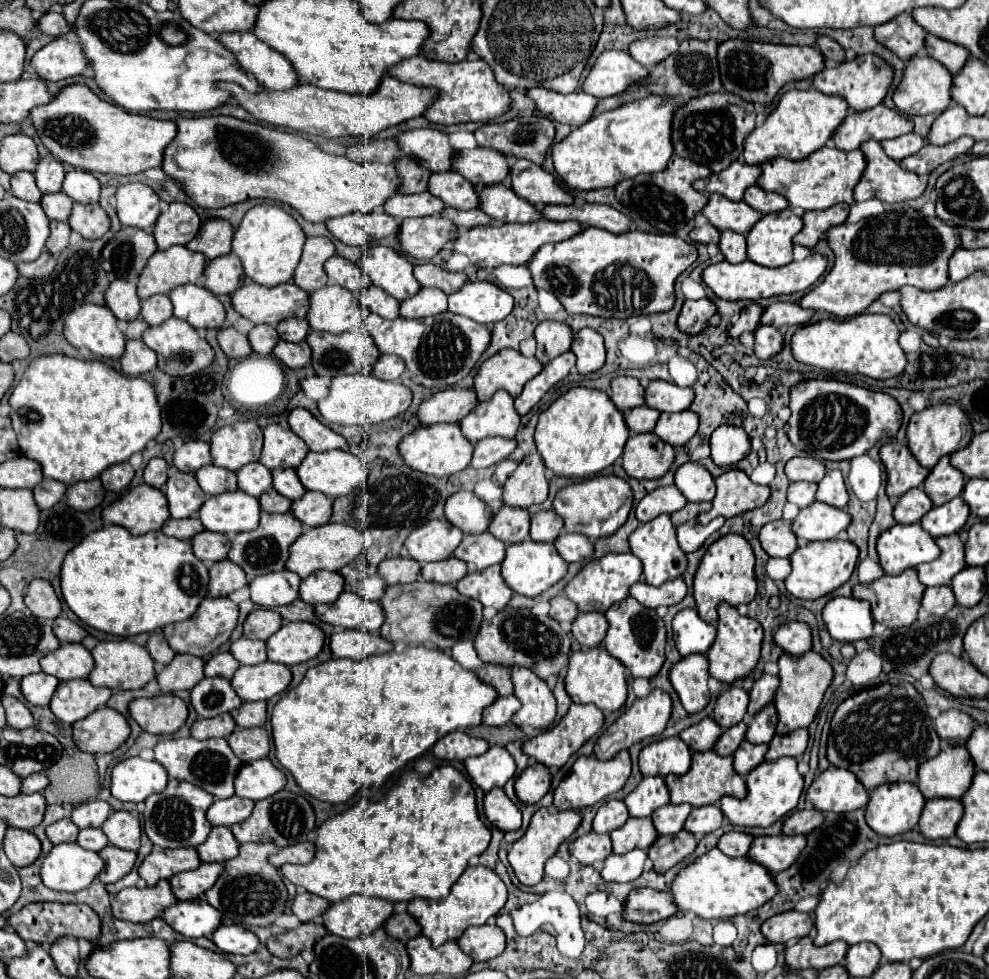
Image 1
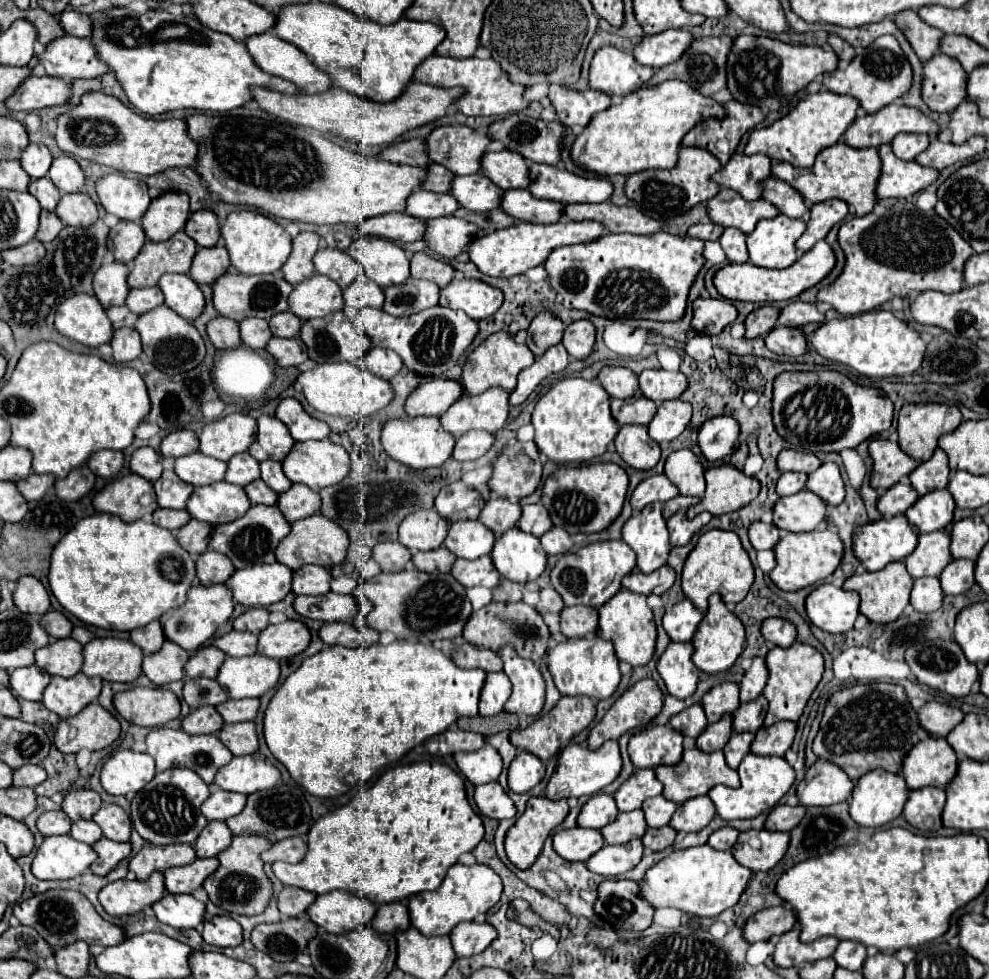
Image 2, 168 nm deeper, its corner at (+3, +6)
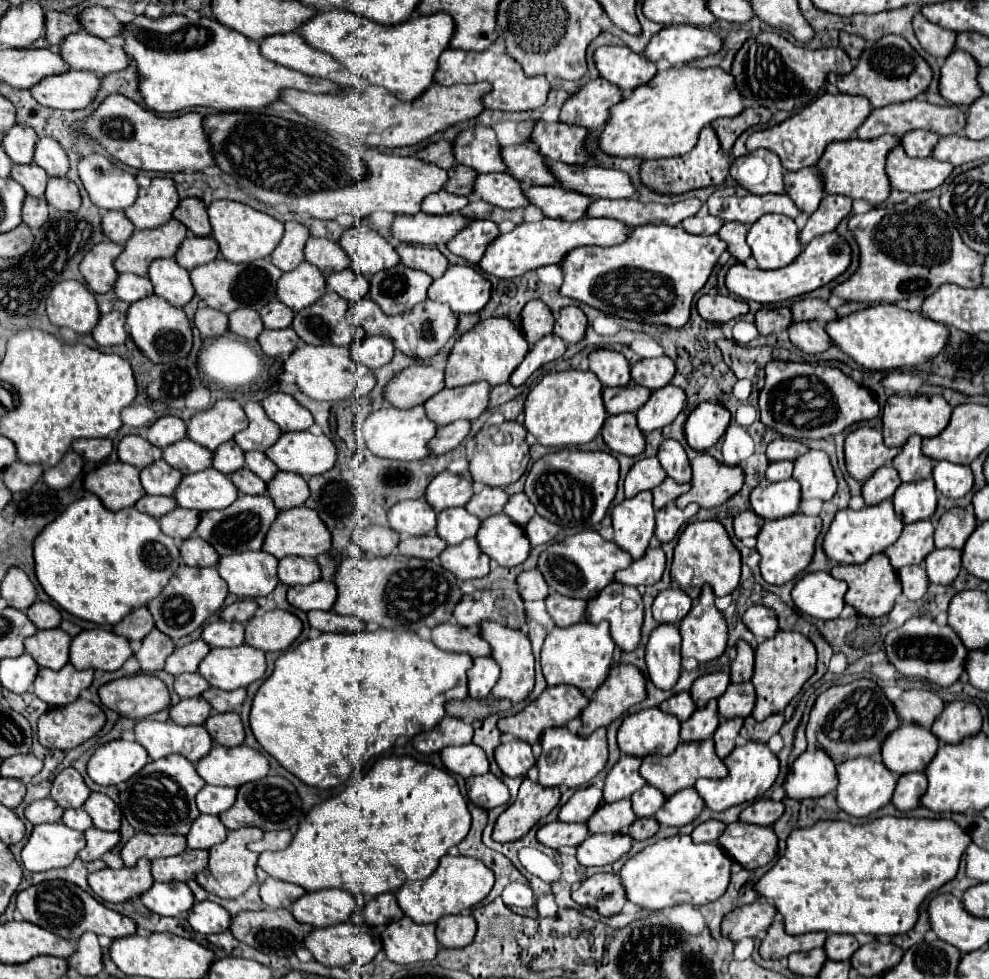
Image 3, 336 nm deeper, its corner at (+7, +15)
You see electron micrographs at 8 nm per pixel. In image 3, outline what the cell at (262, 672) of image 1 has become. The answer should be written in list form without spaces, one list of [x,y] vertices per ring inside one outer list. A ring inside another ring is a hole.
[[[246,643],[230,649],[210,649],[210,653],[202,659],[198,673],[210,683],[210,687],[222,691],[248,687],[266,673],[264,651]]]

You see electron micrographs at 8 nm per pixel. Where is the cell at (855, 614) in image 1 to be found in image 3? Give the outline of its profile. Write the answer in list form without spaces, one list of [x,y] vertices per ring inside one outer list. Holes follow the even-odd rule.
[[[828,571],[804,575],[792,589],[794,605],[818,619],[836,619],[844,607],[846,583],[834,579]]]

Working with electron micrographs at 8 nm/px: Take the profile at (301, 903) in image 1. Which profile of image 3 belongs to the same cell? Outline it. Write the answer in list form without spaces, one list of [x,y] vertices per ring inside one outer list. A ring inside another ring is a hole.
[[[268,877],[262,885],[260,885],[260,899],[264,901],[266,907],[270,909],[278,909],[278,907],[290,907],[298,897],[302,897],[306,891],[294,883],[286,883],[286,881],[278,881]]]

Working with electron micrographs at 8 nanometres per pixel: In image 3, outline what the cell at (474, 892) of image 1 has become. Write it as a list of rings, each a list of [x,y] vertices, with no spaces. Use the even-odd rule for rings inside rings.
[[[444,855],[438,869],[424,881],[406,883],[396,891],[396,899],[404,915],[418,923],[436,923],[444,915],[452,913],[464,913],[470,911],[474,905],[478,905],[492,889],[494,885],[494,873],[486,869],[480,861],[474,861],[472,857],[462,855]]]

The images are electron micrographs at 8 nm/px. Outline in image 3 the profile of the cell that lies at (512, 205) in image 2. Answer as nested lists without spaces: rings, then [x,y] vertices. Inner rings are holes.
[[[558,185],[554,187],[530,187],[524,191],[530,197],[530,203],[540,207],[546,217],[552,219],[564,219],[564,221],[578,221],[586,215],[592,197],[562,189]]]

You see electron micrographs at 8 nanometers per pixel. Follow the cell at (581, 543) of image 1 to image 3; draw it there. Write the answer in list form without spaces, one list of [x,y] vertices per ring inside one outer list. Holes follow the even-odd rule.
[[[534,515],[534,517],[528,521],[528,525],[524,527],[524,533],[526,533],[526,537],[530,539],[530,545],[536,547],[536,545],[544,545],[544,543],[552,541],[554,535],[558,533],[558,527],[556,527],[554,523],[550,523],[550,521]]]

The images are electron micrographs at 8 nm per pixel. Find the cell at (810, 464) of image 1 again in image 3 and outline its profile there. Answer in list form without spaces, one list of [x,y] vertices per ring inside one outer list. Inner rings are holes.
[[[774,439],[768,449],[766,449],[766,457],[770,461],[780,461],[780,459],[790,459],[794,461],[796,457],[804,455],[808,451],[808,447],[802,443],[802,441],[796,441],[796,439]]]

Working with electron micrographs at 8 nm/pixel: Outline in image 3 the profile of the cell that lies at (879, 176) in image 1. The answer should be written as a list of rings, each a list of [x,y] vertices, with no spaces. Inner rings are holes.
[[[902,147],[894,149],[886,161],[886,171],[892,189],[906,193],[922,193],[940,187],[954,171],[952,163],[938,161],[934,157],[912,159]]]

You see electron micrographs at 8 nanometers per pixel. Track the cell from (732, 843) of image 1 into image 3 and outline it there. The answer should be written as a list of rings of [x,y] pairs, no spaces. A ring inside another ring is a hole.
[[[710,819],[710,821],[696,825],[690,837],[694,843],[714,843],[724,833],[724,829],[726,829],[726,823]]]

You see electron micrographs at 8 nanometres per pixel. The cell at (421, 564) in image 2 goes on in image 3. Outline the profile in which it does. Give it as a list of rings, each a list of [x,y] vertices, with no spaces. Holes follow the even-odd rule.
[[[428,533],[422,537],[402,537],[398,543],[398,551],[406,557],[418,557],[418,559],[436,559],[438,553],[446,549],[446,541],[440,539],[436,533]]]

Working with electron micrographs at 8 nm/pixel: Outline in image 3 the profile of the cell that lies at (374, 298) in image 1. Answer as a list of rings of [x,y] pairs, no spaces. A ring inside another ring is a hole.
[[[344,269],[340,273],[332,273],[326,279],[326,289],[338,293],[340,297],[348,299],[350,303],[362,299],[368,295],[370,283],[364,277],[358,277],[358,273],[350,273],[350,269]]]

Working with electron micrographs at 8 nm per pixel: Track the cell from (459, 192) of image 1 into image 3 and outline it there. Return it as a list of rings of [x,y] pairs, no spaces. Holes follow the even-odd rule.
[[[482,173],[474,183],[474,195],[502,209],[530,205],[520,181],[516,181],[510,173]]]

